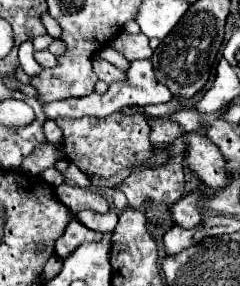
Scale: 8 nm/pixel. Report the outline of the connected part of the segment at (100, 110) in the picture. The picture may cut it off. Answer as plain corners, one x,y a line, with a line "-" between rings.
142,59
142,61
132,61
126,79
112,83
104,95
92,93
88,97
78,97
78,99
72,97
72,99
62,99
62,101
52,101
52,103
44,105
44,115
46,115
46,119
58,119
58,117
72,117
72,119
76,119
76,117
86,117
86,115
106,117
106,115
110,115
114,111
120,111
120,107
168,103
168,99
170,99
170,91
168,91
168,87
164,83
160,83
156,79
152,61
150,59

